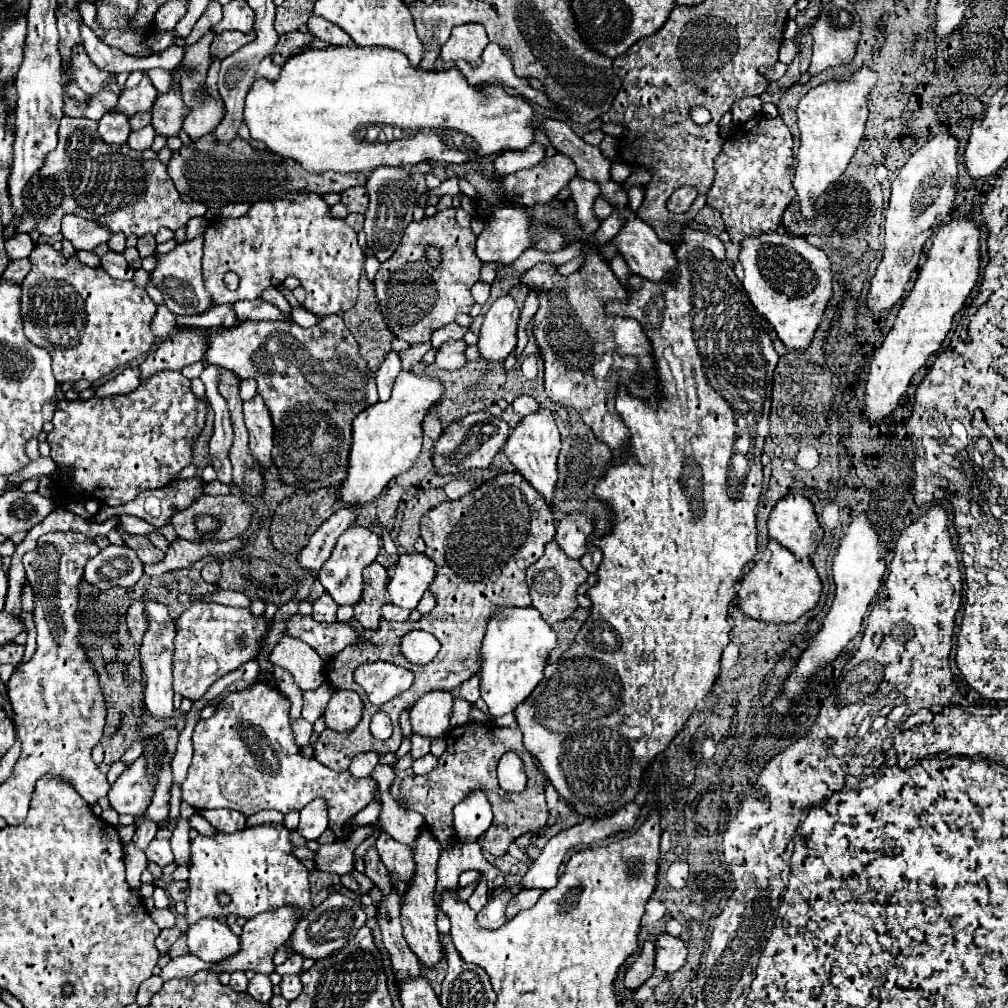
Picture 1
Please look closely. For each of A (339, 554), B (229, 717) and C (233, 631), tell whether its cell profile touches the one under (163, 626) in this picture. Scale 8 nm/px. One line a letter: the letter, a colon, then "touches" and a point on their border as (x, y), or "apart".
A: apart
B: apart
C: touches (171, 656)

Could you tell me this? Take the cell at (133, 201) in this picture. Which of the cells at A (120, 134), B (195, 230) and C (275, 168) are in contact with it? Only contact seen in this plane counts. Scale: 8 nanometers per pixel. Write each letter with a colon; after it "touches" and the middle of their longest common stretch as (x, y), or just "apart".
A: touches (105, 140)
B: touches (194, 216)
C: touches (172, 181)

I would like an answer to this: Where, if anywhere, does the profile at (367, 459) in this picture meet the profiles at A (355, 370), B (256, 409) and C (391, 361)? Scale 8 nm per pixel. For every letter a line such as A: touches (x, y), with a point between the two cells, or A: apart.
A: touches (352, 439)
B: apart
C: touches (392, 388)

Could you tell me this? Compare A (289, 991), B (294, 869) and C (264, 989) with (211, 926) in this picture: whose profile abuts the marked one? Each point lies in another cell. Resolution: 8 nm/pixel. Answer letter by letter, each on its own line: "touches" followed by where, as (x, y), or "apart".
A: apart
B: touches (203, 918)
C: apart

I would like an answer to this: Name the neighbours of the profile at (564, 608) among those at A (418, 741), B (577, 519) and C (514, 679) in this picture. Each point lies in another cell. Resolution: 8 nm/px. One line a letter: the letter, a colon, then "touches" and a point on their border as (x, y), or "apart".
A: apart
B: touches (564, 551)
C: touches (540, 615)

